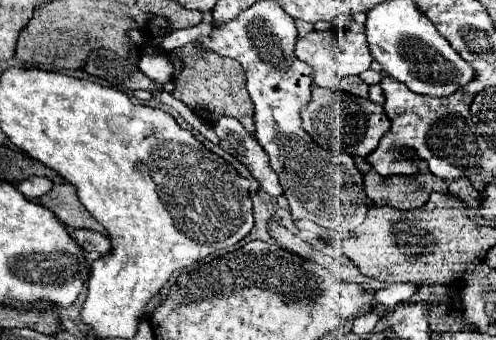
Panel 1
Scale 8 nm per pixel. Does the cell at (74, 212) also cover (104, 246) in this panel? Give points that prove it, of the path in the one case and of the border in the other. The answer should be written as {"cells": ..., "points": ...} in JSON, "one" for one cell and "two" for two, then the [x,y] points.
{"cells":"two","points":[[72,230],[75,228],[91,229],[92,231],[97,231],[98,233],[101,233],[102,235],[109,237]]}

